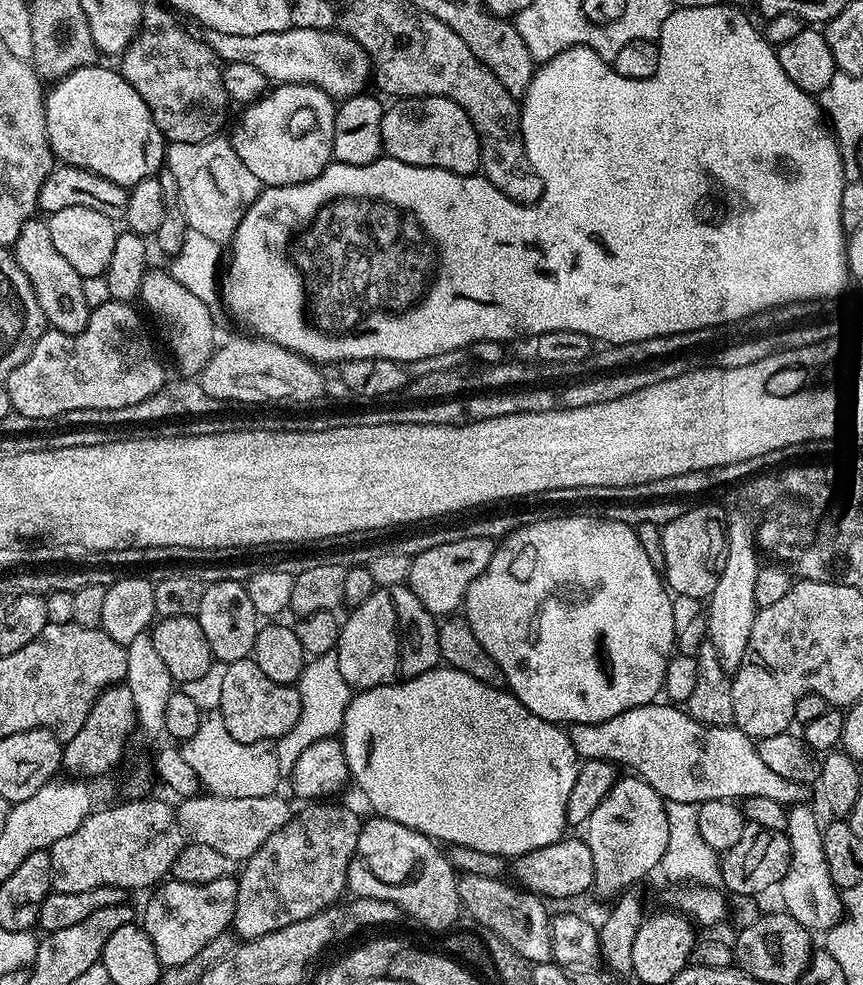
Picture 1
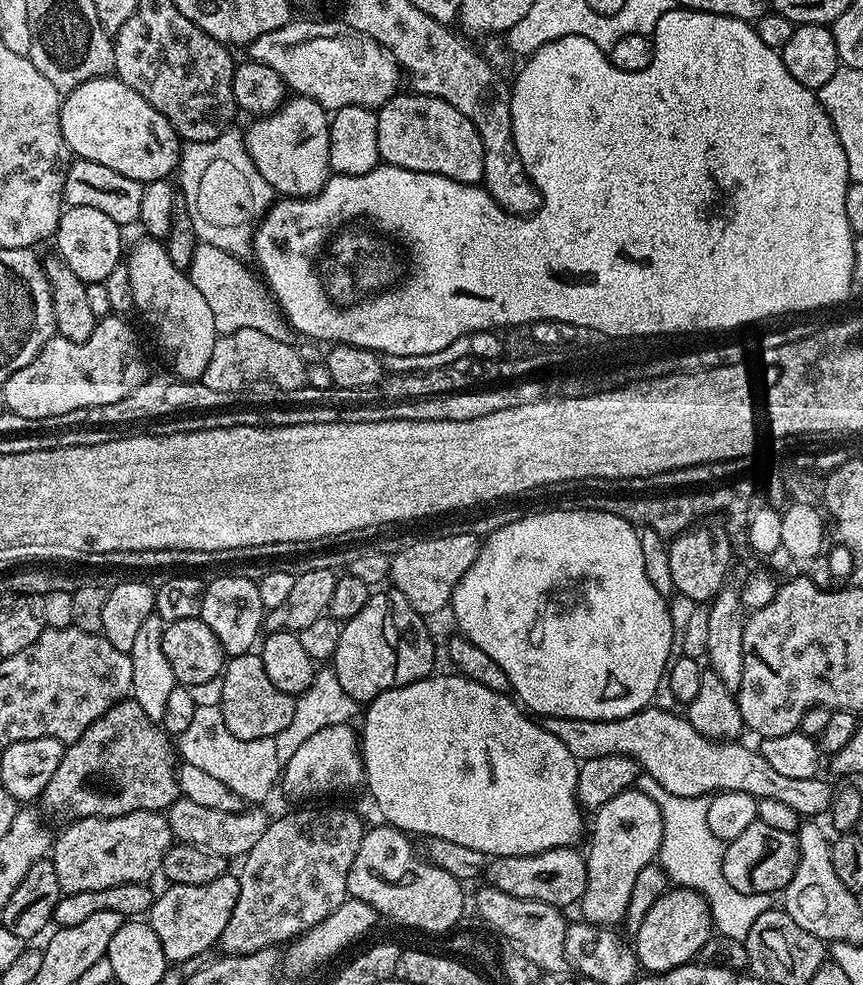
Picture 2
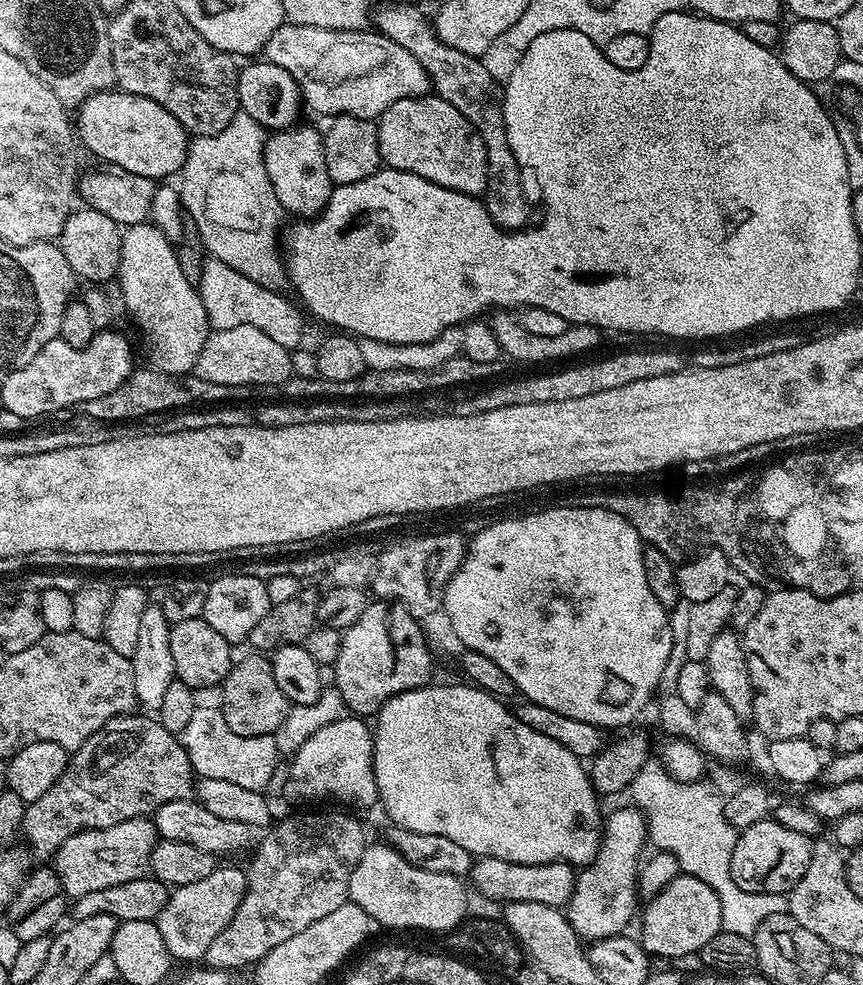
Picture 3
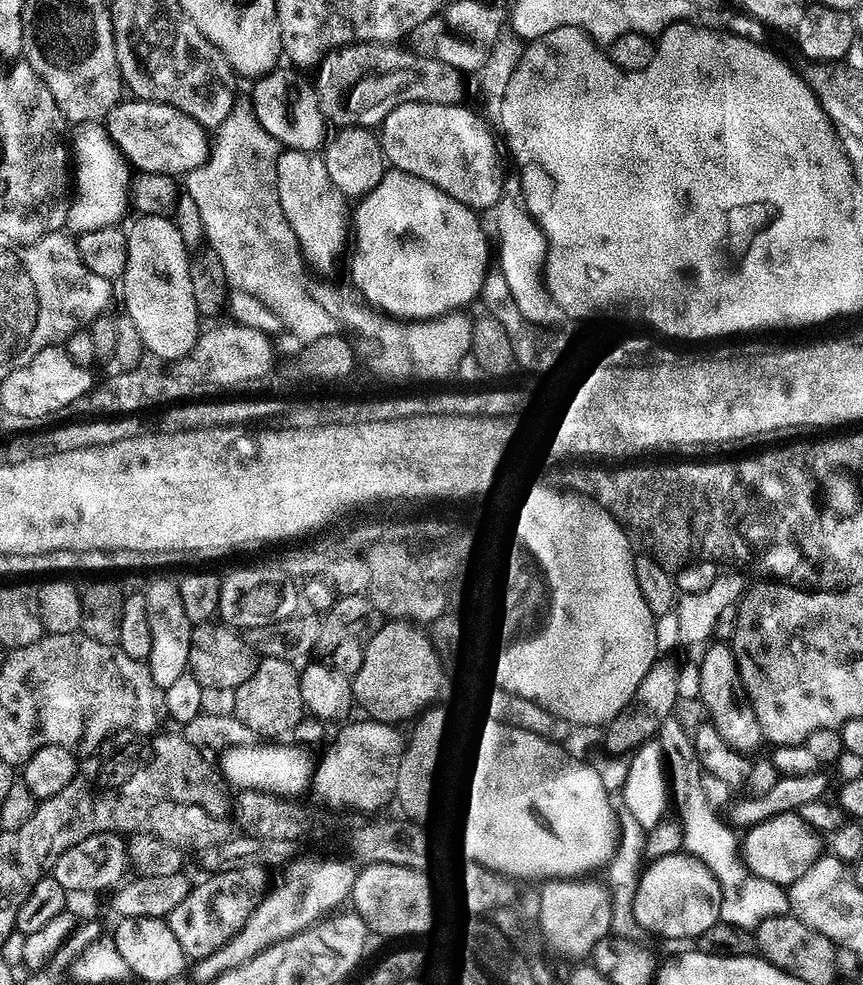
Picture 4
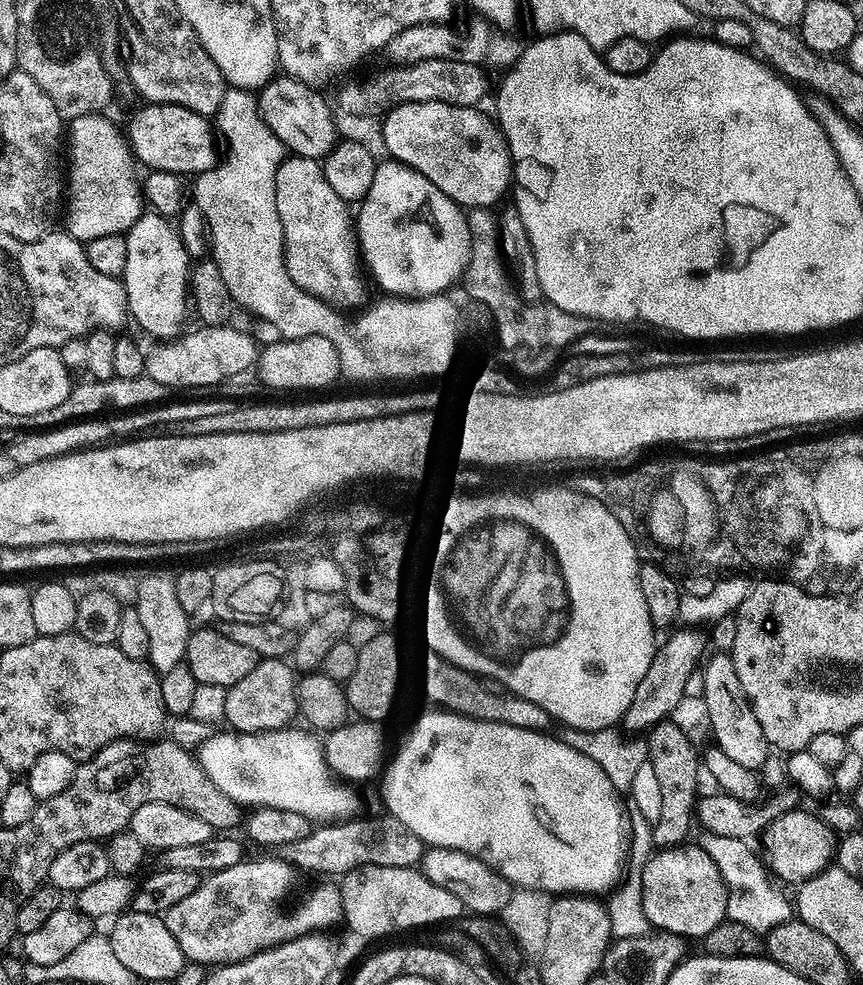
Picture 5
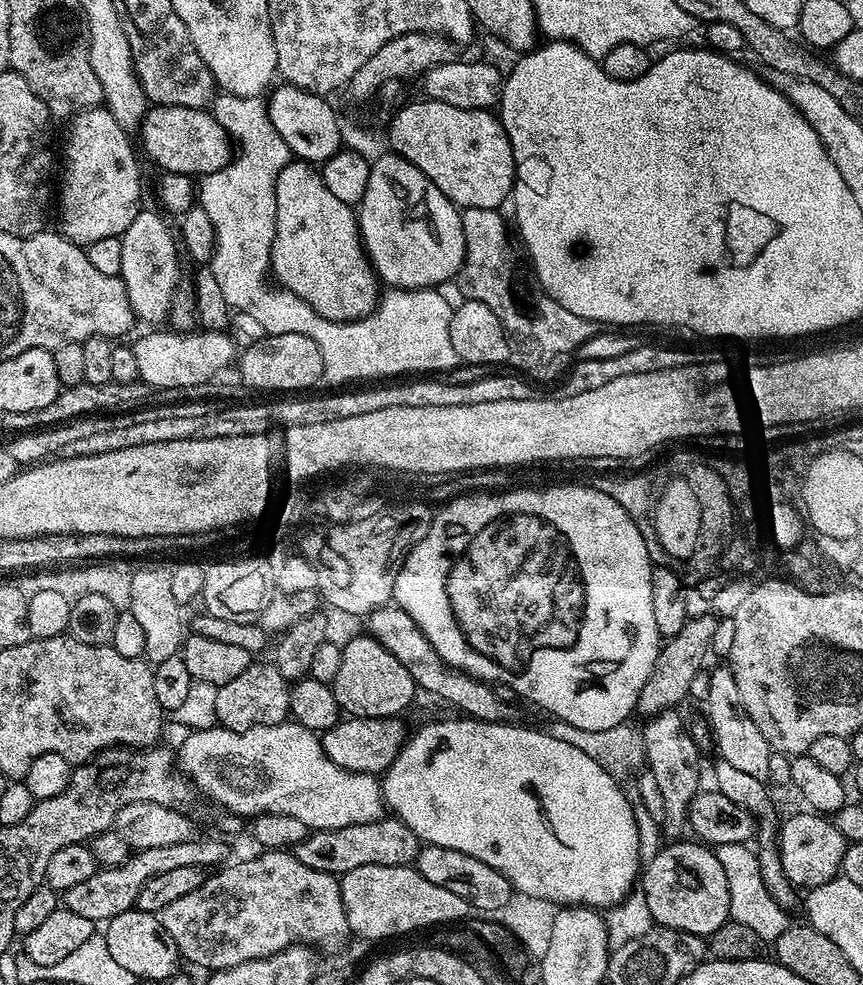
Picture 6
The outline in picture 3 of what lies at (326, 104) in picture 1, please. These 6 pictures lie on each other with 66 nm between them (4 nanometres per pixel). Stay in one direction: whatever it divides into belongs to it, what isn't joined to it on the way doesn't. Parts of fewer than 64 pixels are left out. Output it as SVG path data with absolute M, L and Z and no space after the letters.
M300 127L273 131L264 142L264 160L270 183L283 211L288 214L293 212L296 218L311 218L323 212L334 185L326 170L321 133Z

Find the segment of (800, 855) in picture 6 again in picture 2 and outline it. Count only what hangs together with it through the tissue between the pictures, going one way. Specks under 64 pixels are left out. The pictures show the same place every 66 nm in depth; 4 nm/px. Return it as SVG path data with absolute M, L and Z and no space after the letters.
M757 822L746 826L746 830L725 847L724 874L730 886L742 894L776 894L787 888L794 878L799 861L800 841L793 833L767 828Z

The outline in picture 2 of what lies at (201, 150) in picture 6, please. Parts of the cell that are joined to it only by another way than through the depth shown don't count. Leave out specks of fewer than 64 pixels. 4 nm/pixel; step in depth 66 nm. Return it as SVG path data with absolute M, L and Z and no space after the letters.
M115 75L82 82L82 86L67 93L60 106L60 125L62 138L66 138L66 146L73 157L110 166L110 170L118 170L118 174L126 174L126 178L134 178L143 185L154 180L169 179L179 166L182 141L170 122L161 112L154 110L154 106L150 106L150 102L146 102L138 90L130 90L130 86Z

